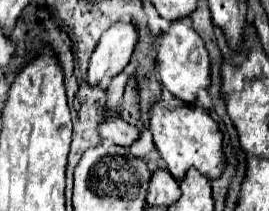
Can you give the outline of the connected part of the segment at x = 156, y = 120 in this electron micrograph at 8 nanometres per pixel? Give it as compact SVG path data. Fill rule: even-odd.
M164 95L160 103L154 103L150 117L150 131L154 135L154 145L168 165L168 171L176 181L184 179L184 173L194 167L206 179L220 179L224 173L224 151L222 151L222 131L216 121L198 105L184 105L172 95Z

